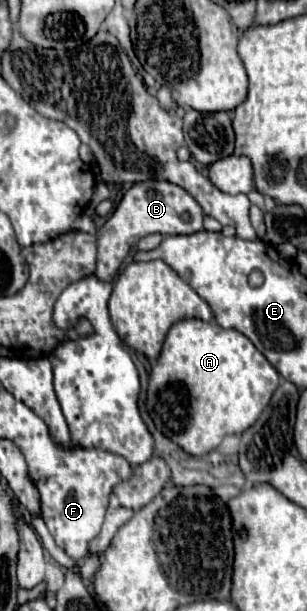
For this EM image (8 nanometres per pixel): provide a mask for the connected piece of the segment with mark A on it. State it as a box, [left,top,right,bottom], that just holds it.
[146,319,280,455]

